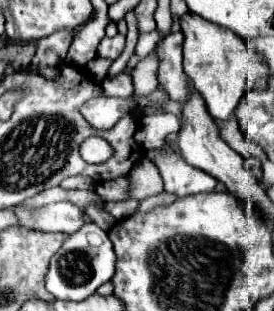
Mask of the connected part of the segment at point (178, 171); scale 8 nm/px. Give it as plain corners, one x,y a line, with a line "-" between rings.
166,137
166,147
162,151
166,151
166,153
158,155
154,163
162,173
164,187
168,193
174,193
178,199
184,199
194,193
214,191
218,181
212,175
208,175
206,171
196,169
196,167
188,165
186,161
182,161
182,157
178,157
178,153
172,153
170,137

